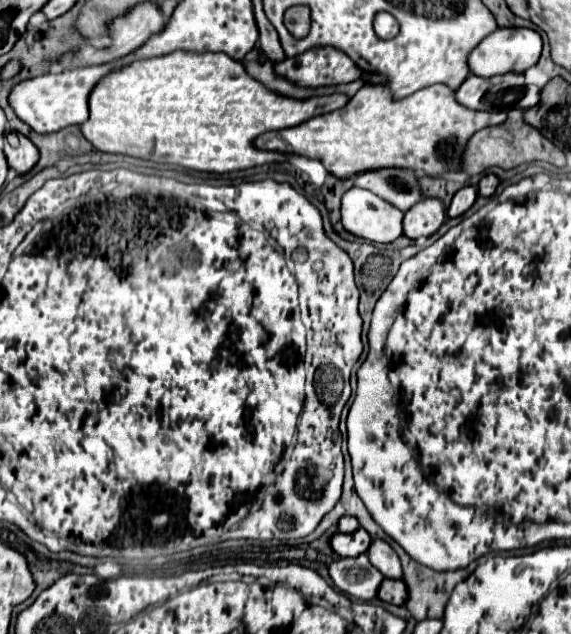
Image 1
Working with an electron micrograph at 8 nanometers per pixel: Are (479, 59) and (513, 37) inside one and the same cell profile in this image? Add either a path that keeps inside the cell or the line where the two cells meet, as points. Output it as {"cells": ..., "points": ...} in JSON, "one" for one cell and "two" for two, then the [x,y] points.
{"cells":"one","points":[[499,51]]}

